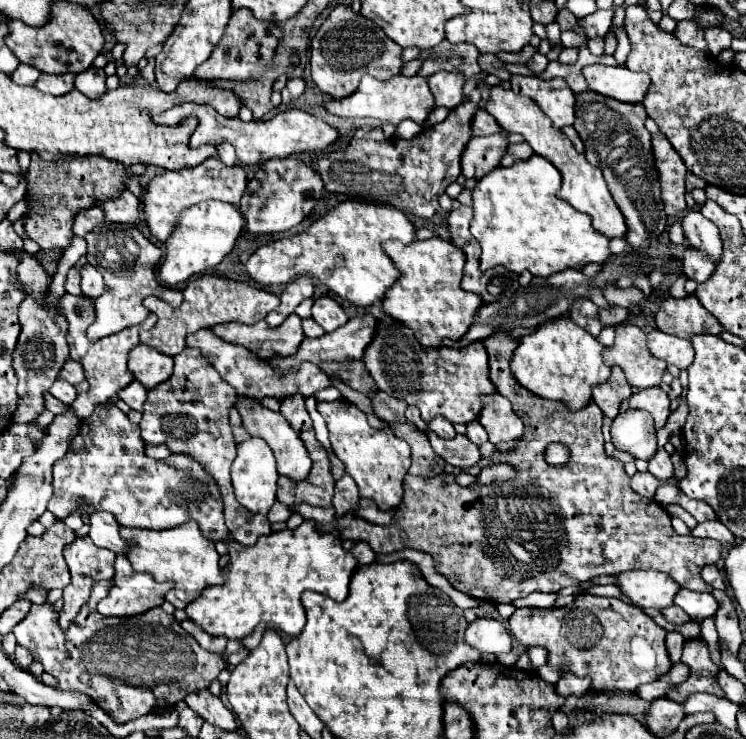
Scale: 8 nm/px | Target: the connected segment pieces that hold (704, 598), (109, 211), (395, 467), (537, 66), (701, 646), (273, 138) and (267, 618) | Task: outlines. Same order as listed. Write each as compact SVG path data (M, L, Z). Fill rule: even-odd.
M681 588L673 602L683 608L693 620L701 622L707 616L715 616L717 612L717 600L713 598L713 594L703 594L703 592L691 592L687 588Z
M125 192L125 196L119 196L117 200L105 200L105 204L97 204L103 208L107 222L119 222L119 224L137 224L141 216L141 202L135 194Z
M317 402L317 410L327 422L333 452L345 464L347 474L357 482L359 494L363 498L371 498L383 510L399 506L403 496L403 478L411 466L409 444L403 438L397 438L389 426L381 430L371 428L367 414L361 412L353 402Z
M535 54L529 62L527 62L527 68L533 72L533 74L541 74L545 68L547 68L547 58L543 54Z
M703 638L685 642L681 662L689 666L689 678L683 684L683 690L677 692L677 686L675 686L665 694L665 698L685 702L687 694L693 694L693 692L709 692L709 694L717 694L717 696L723 694L721 690L717 690L715 670L711 672L711 668L715 668L715 664L709 658L709 648ZM711 686L715 686L715 688L711 688Z
M181 104L181 106L175 106L175 108L159 114L159 116L153 116L153 122L161 124L161 126L177 126L193 114L197 118L197 128L191 134L189 148L199 148L203 144L219 144L219 142L227 140L235 146L241 166L257 164L261 160L271 160L271 158L287 158L289 154L321 152L321 150L325 150L325 146L329 146L337 140L337 130L333 126L325 124L323 120L319 120L319 118L315 118L303 110L287 110L287 112L281 112L267 122L263 122L263 120L243 122L239 118L221 116L209 104Z
M303 522L295 530L271 532L267 536L259 536L253 546L243 546L232 541L229 545L229 564L223 568L225 582L221 585L207 587L197 600L193 600L185 612L189 620L199 624L211 636L225 636L229 640L243 640L259 622L273 624L287 636L299 636L306 624L306 612L301 608L301 594L305 590L321 592L335 602L343 602L349 594L349 578L357 568L357 560L351 552L345 552L341 546L341 538L337 532L319 534L313 524Z

